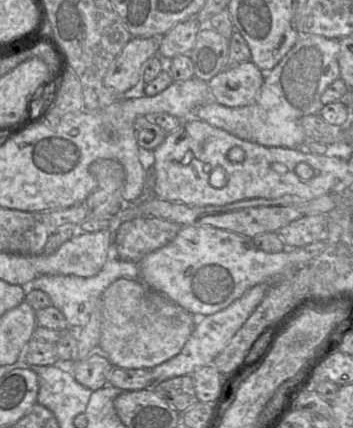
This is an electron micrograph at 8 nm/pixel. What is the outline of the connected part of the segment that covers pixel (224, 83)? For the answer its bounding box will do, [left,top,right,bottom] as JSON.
[209,60,265,107]

